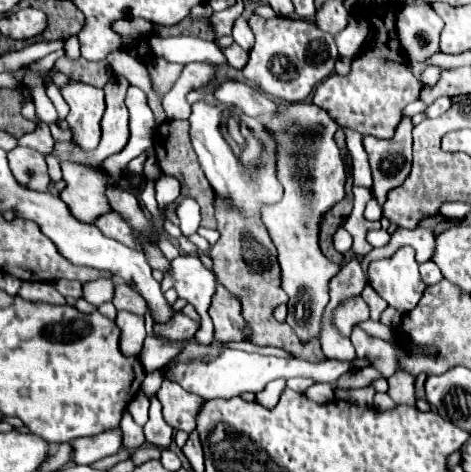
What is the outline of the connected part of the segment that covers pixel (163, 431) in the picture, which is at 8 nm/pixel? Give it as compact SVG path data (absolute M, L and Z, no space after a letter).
M156 395L150 397L150 419L148 423L144 425L144 435L146 435L146 441L152 443L154 447L168 447L172 443L172 427L164 421L162 417L162 405L160 401L156 399Z

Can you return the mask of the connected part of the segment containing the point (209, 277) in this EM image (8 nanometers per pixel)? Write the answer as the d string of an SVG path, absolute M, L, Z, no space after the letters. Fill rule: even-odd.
M180 255L172 261L172 273L166 275L161 280L161 290L163 293L170 287L178 291L178 297L186 299L190 305L196 307L196 311L202 317L202 325L196 333L196 341L200 345L212 343L212 323L208 317L208 307L210 299L216 291L216 277L214 273L198 259L198 255ZM166 279L166 283L164 283Z

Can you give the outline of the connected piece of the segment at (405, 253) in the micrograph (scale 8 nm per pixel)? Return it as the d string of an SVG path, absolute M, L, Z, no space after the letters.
M402 247L394 257L370 263L368 275L378 295L400 313L412 311L426 289L418 275L412 247Z

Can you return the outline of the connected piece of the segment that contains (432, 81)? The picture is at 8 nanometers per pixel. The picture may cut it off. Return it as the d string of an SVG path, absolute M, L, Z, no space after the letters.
M429 66L422 73L421 82L429 86L435 85L439 80L443 70L443 68L438 66Z

